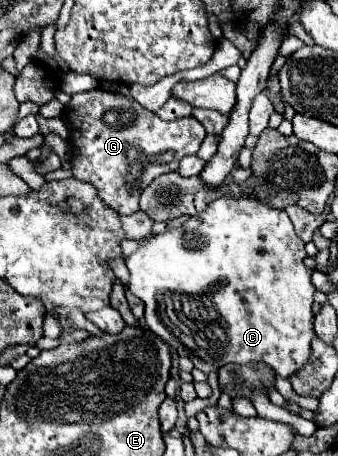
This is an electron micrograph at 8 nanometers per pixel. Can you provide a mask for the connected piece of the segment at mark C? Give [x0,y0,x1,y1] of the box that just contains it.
[126,195,314,377]

